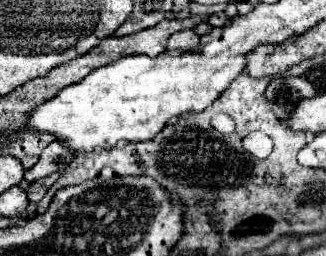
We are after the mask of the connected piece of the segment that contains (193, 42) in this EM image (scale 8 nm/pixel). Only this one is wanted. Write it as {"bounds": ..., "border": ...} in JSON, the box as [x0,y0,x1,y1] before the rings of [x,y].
{"bounds":[167,30,199,50],"border":[[[181,30],[175,32],[169,40],[167,40],[167,50],[175,50],[175,48],[183,48],[183,50],[193,50],[199,44],[199,36],[193,30]]]}

